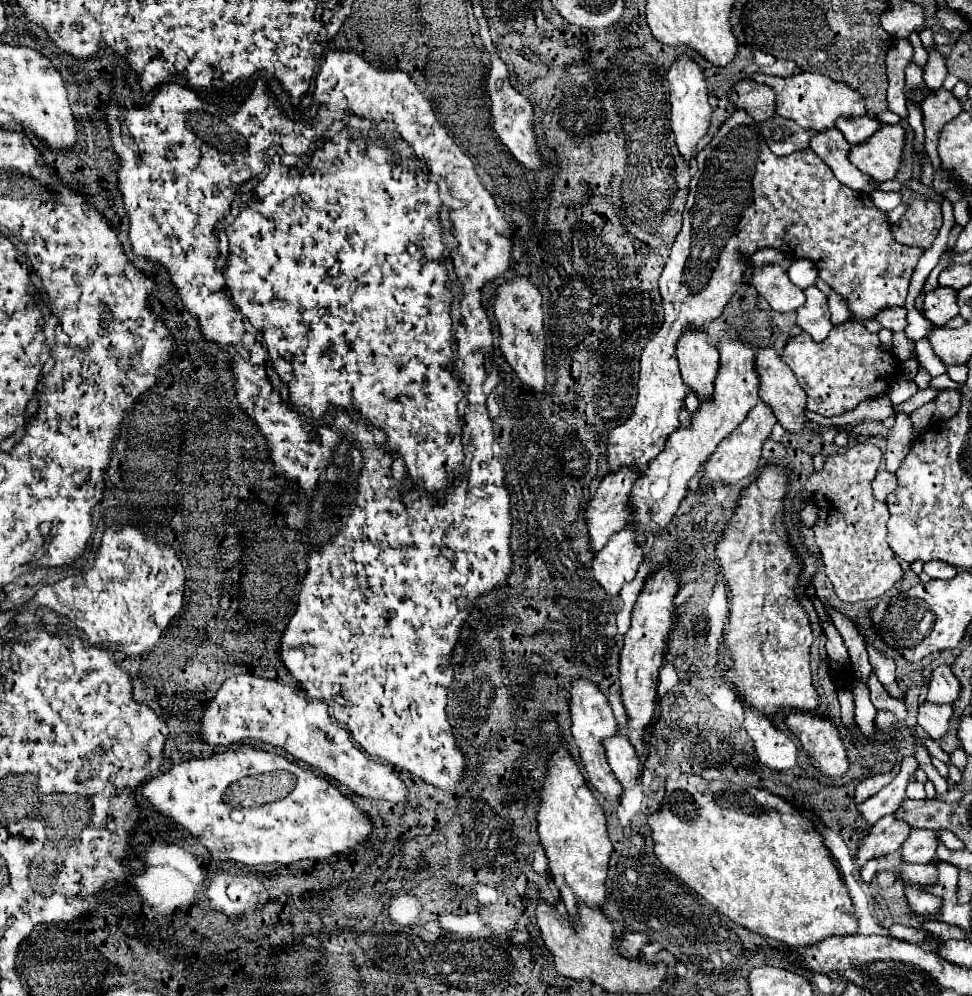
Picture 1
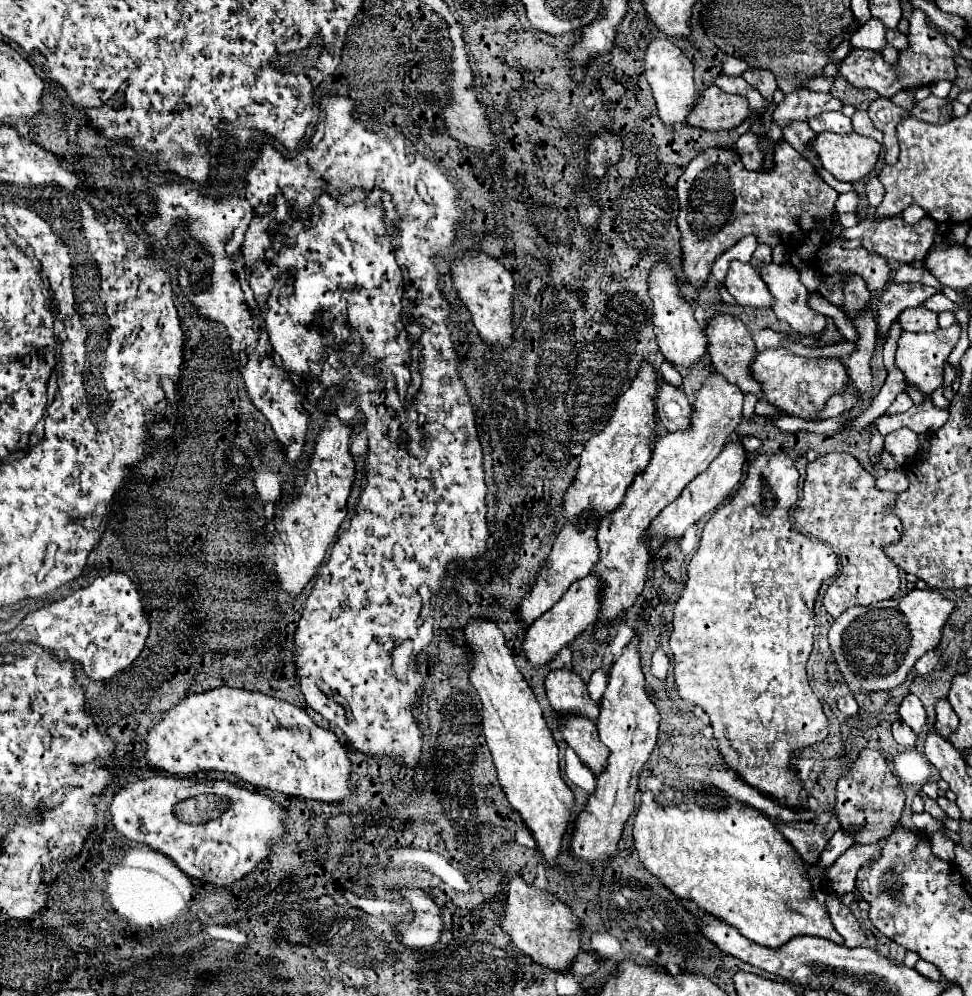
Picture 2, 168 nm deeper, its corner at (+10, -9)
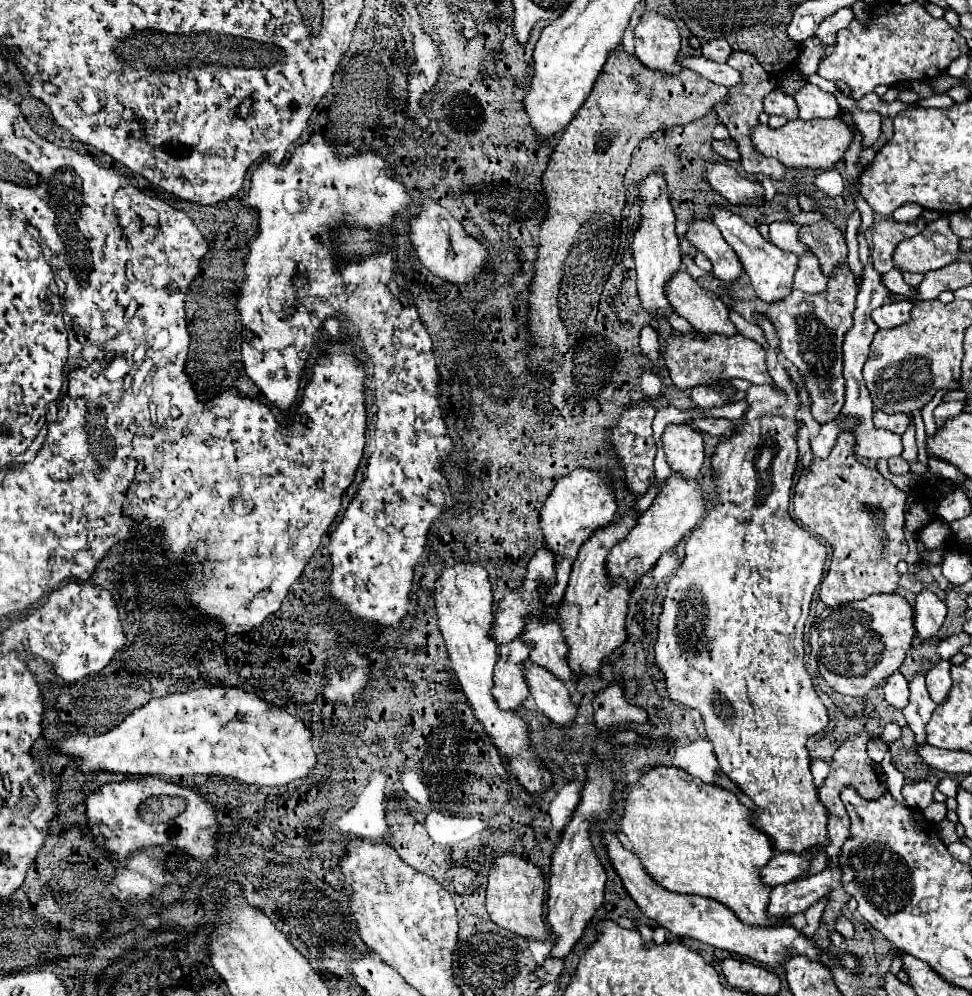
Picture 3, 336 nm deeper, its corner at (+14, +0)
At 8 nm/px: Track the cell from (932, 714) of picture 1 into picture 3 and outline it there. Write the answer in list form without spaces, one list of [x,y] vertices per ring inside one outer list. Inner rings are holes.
[[[900,672],[888,676],[884,684],[884,698],[894,708],[904,708],[908,704],[908,682]]]

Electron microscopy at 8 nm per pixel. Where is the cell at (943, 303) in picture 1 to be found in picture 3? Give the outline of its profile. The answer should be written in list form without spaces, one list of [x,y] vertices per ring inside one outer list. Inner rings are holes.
[[[908,300],[890,302],[890,304],[884,304],[884,306],[880,306],[878,310],[874,310],[874,312],[872,312],[872,320],[874,320],[874,324],[876,324],[880,330],[896,328],[896,326],[908,322],[910,308],[912,308],[912,302],[908,302]]]

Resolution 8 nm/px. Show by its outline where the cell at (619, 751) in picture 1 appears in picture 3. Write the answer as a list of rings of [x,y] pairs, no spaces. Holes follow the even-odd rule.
[[[526,660],[524,662],[524,680],[528,684],[530,696],[536,700],[536,706],[556,724],[570,724],[576,718],[576,706],[570,700],[570,692],[564,682],[560,682],[546,668]]]

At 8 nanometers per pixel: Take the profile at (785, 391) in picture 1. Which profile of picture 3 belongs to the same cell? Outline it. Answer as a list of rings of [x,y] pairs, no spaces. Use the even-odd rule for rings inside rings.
[[[678,270],[672,280],[666,282],[666,298],[698,332],[716,332],[724,336],[736,334],[734,324],[728,320],[726,304],[716,294],[700,288],[686,270]]]

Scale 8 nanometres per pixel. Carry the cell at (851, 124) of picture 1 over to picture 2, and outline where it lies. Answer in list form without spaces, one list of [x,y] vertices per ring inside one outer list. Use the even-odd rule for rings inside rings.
[[[822,113],[820,117],[814,117],[812,121],[808,121],[808,125],[814,133],[826,133],[826,131],[840,133],[840,135],[854,133],[852,121],[842,113]]]

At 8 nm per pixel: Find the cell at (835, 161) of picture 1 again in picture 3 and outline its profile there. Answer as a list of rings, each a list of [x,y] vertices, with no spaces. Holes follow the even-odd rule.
[[[780,88],[772,90],[770,94],[764,96],[764,110],[772,116],[772,114],[780,114],[786,116],[788,120],[796,120],[798,112],[796,112],[796,102],[792,100],[792,96],[784,94]]]

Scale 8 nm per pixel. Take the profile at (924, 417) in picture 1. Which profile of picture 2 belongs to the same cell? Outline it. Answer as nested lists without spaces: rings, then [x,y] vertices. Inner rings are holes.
[[[904,427],[885,436],[884,450],[888,451],[900,465],[908,465],[918,453],[918,433]]]

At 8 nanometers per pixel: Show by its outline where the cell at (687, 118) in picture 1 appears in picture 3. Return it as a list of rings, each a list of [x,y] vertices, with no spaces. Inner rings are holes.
[[[644,12],[634,28],[634,42],[636,56],[648,68],[668,74],[680,72],[680,34],[670,18],[658,12]]]

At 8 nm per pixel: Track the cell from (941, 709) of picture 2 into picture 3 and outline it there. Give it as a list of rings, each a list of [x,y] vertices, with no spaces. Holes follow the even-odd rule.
[[[940,660],[940,662],[936,662],[936,664],[928,670],[928,674],[926,674],[928,692],[930,692],[930,698],[932,698],[936,704],[942,704],[942,700],[944,700],[946,694],[948,694],[948,688],[952,686],[950,668],[952,668],[952,664],[950,664],[948,660]]]

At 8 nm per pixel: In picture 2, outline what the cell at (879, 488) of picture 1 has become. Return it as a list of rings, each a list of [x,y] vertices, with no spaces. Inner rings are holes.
[[[898,469],[898,471],[888,471],[886,475],[882,475],[882,477],[876,479],[876,487],[882,489],[882,491],[900,493],[904,487],[908,487],[908,479],[904,477],[904,471],[902,471],[902,469]]]

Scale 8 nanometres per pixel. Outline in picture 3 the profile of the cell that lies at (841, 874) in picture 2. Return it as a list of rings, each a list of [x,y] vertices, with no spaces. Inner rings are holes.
[[[826,868],[816,876],[808,876],[804,880],[794,880],[788,884],[780,884],[770,892],[770,904],[766,908],[768,916],[794,916],[798,912],[806,912],[814,902],[826,898],[832,888],[832,882],[840,882],[840,868]]]

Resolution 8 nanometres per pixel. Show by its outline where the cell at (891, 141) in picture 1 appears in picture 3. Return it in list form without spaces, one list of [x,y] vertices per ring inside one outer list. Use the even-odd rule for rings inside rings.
[[[788,120],[782,128],[770,128],[768,124],[758,124],[750,130],[752,144],[756,152],[766,158],[780,160],[786,168],[812,168],[812,170],[828,170],[834,168],[836,162],[842,160],[846,148],[852,142],[850,128],[840,120]]]

